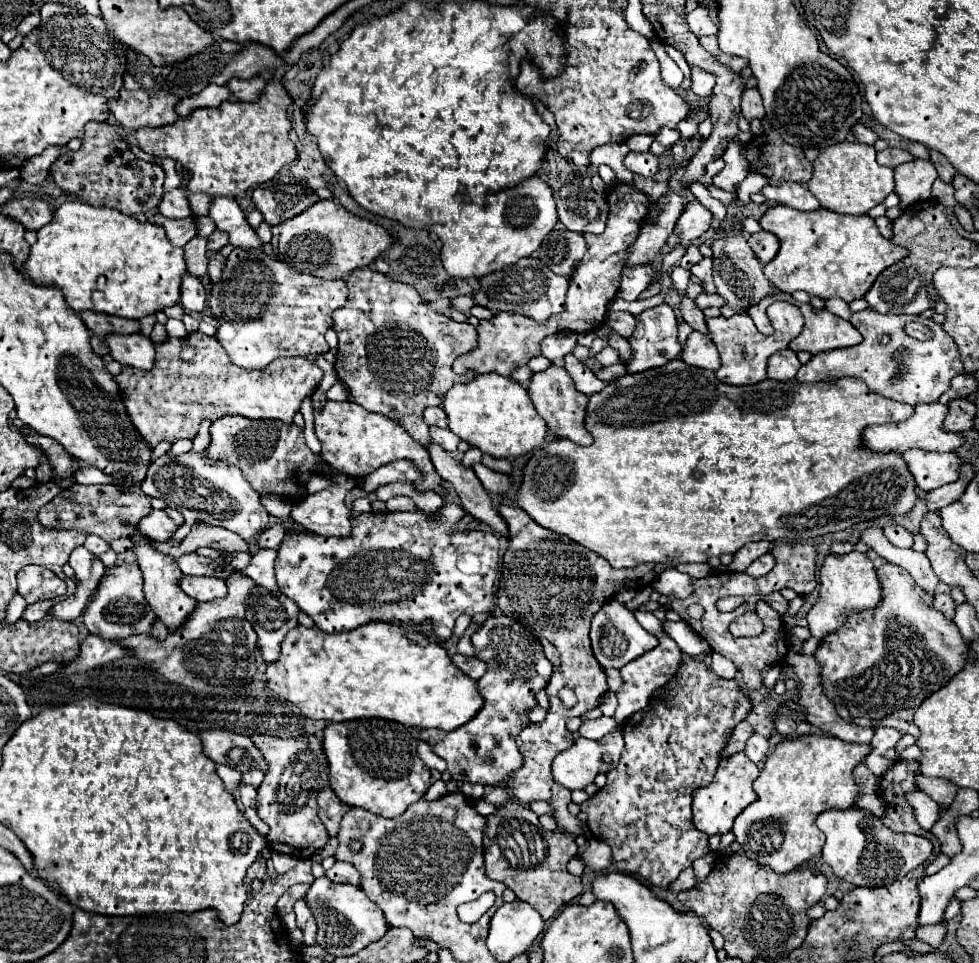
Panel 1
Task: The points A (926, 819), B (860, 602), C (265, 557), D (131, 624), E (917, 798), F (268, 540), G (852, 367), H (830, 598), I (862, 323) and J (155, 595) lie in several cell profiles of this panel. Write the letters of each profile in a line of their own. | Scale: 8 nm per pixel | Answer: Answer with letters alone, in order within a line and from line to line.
A E
B H
C
D
F
G I
J

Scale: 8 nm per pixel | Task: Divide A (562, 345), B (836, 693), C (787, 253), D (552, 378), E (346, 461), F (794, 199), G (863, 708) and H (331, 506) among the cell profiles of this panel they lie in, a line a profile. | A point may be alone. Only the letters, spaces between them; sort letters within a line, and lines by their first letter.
A
B G
C
D
E
F
H

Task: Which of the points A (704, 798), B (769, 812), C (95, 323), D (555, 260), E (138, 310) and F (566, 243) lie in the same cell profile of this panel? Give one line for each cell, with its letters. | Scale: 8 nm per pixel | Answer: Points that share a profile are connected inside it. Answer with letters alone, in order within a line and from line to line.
A
B
C
D F
E

